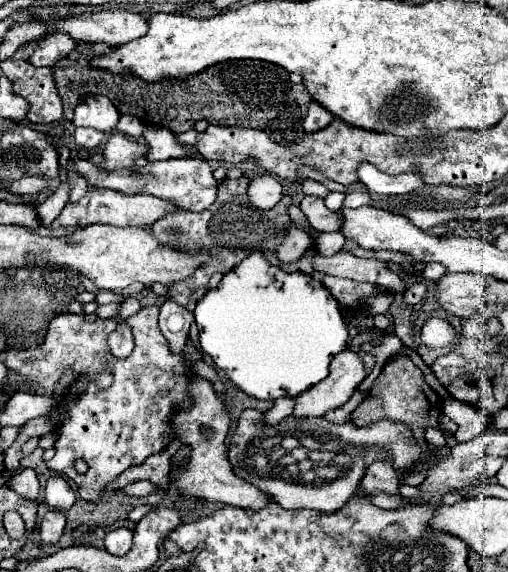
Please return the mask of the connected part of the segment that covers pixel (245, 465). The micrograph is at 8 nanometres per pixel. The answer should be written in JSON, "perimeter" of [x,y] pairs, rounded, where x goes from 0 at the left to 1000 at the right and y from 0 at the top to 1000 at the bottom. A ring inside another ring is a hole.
{"perimeter":[[[476,717],[465,759],[457,762],[457,776],[465,780],[449,783],[449,804],[472,836],[528,860],[555,888],[567,892],[669,892],[705,857],[717,822],[736,804],[772,804],[776,794],[776,815],[791,829],[827,801],[839,801],[854,783],[850,776],[823,780],[803,748],[764,734],[709,748],[693,738],[661,745],[642,731],[575,727],[559,731],[543,745],[520,745],[512,741],[512,731],[516,720],[508,717]],[[579,769],[587,780],[575,780]]]}

